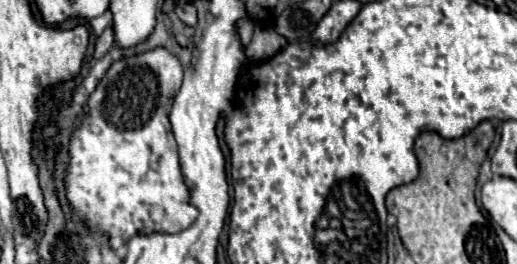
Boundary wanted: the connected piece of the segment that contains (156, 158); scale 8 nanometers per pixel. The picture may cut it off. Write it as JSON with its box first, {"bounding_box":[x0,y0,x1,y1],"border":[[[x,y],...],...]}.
{"bounding_box":[68,49,198,247],"border":[[[166,49],[120,59],[112,63],[106,77],[98,83],[88,99],[88,113],[80,119],[70,143],[68,165],[68,201],[76,211],[76,221],[84,221],[92,231],[110,233],[110,245],[120,247],[136,233],[176,233],[188,227],[198,211],[188,203],[188,187],[184,183],[180,161],[176,157],[176,141],[170,131],[170,107],[182,83],[182,65]]]}

